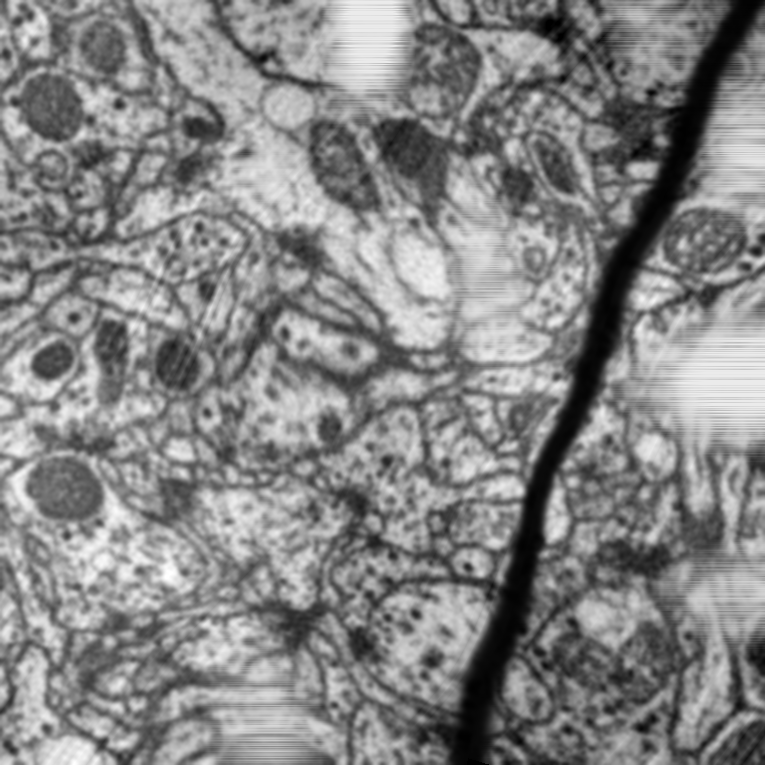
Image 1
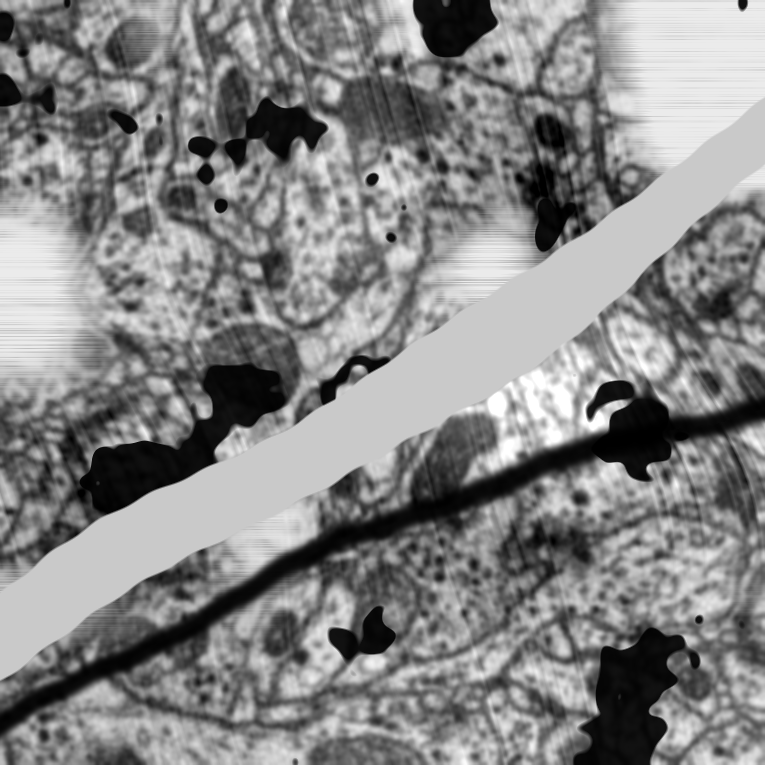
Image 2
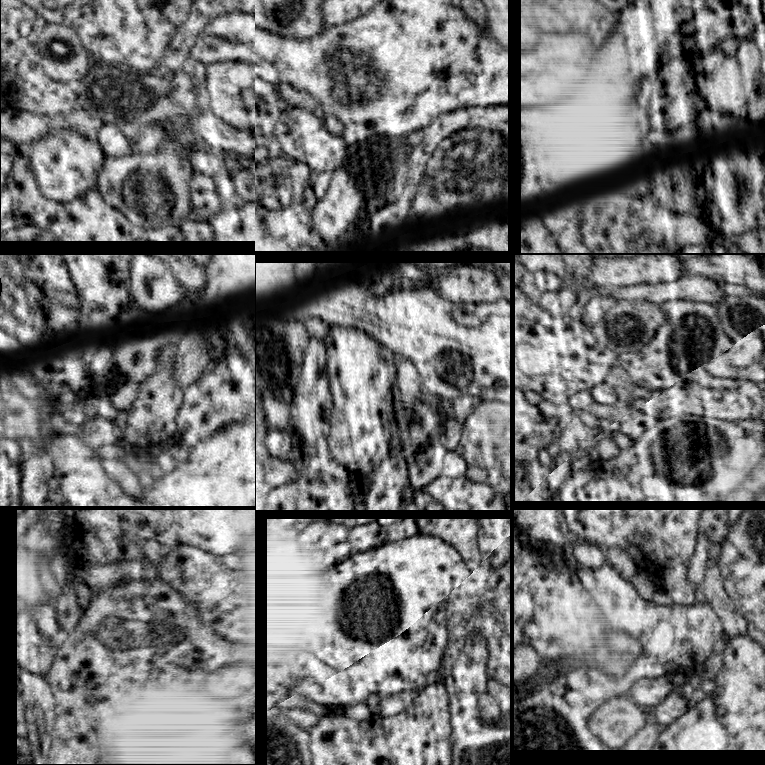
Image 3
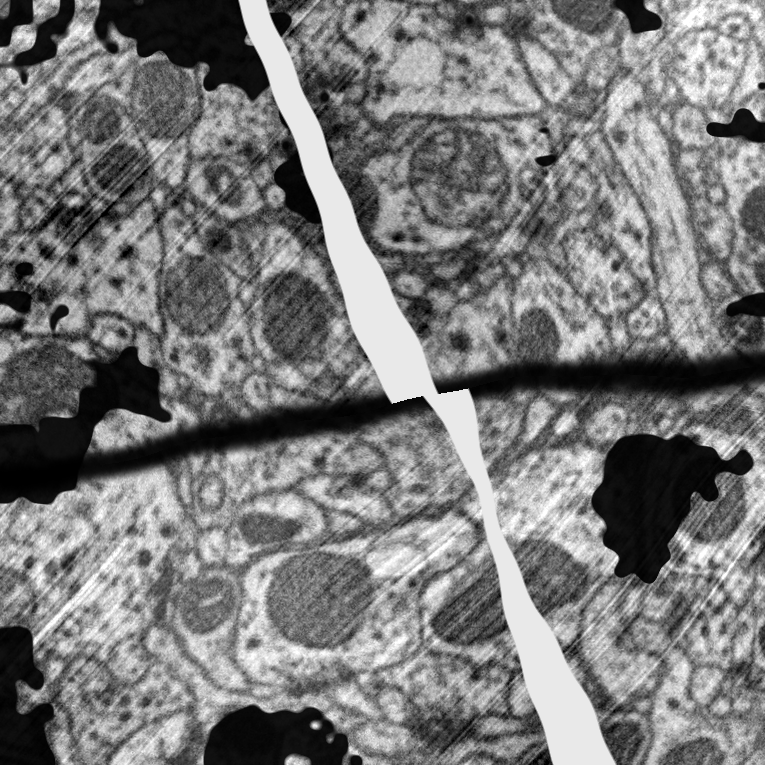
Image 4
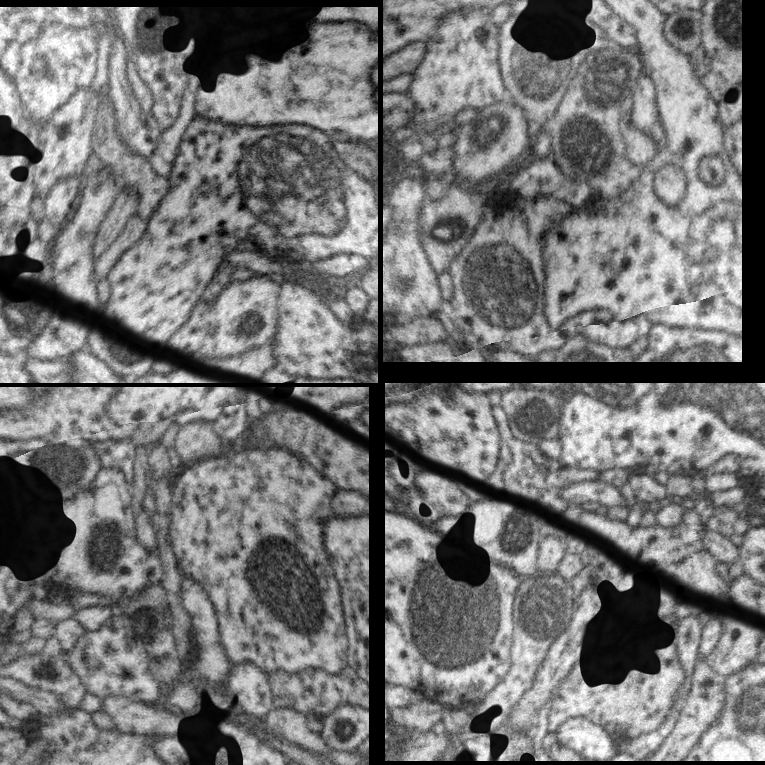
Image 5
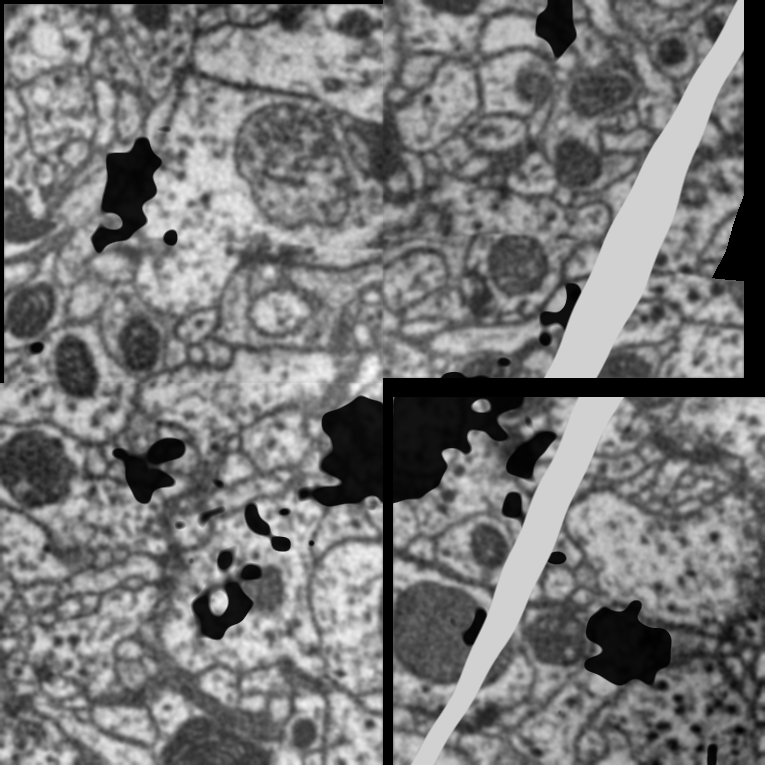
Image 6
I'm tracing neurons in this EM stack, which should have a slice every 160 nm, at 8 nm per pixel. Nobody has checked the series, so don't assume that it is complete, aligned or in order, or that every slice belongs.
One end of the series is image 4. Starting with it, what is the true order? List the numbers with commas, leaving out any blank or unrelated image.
4, 5, 6, 3, 1, 2

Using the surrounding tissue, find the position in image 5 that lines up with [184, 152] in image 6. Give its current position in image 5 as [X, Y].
[182, 184]

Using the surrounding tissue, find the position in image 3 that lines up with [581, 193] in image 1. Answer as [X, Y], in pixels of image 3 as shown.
[232, 181]

